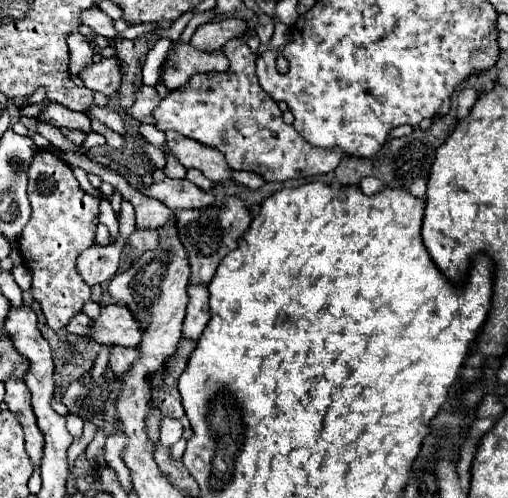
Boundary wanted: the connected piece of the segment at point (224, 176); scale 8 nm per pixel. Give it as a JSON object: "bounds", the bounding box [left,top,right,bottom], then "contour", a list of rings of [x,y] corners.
{"bounds":[164,130,232,182],"contour":[[[174,130],[166,132],[166,150],[164,152],[176,156],[182,166],[200,170],[212,182],[226,182],[232,178],[232,170],[230,170],[230,166],[226,166],[222,154],[218,150],[198,144],[196,140],[186,138]]]}

